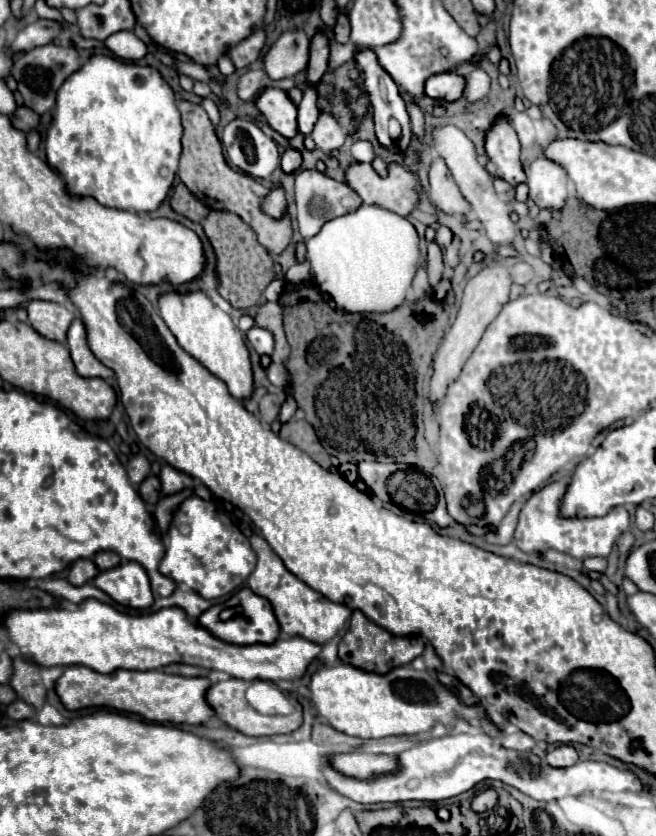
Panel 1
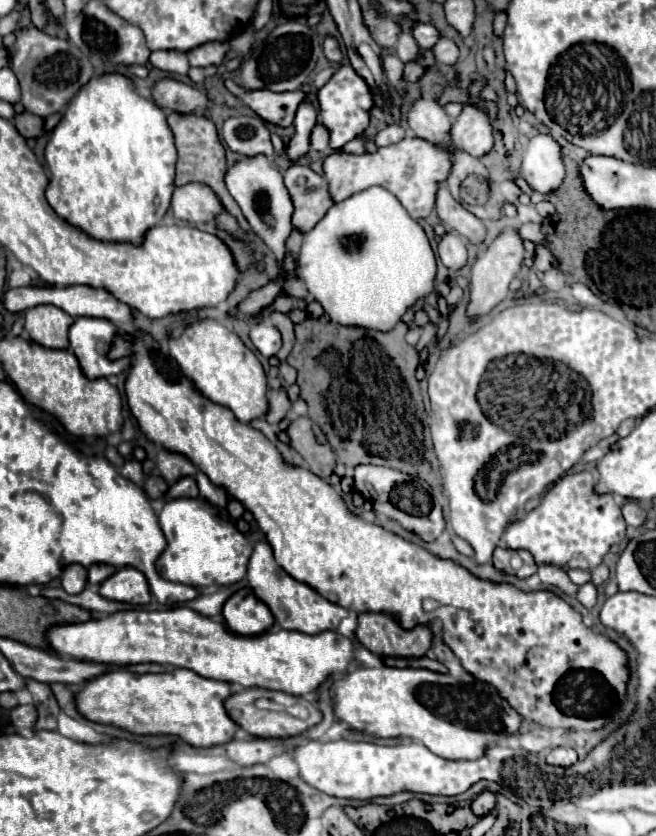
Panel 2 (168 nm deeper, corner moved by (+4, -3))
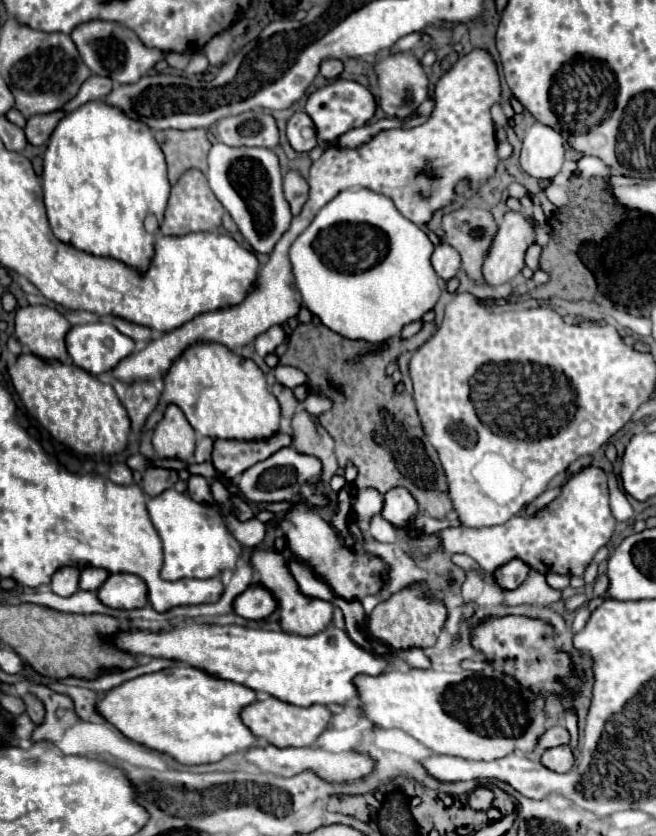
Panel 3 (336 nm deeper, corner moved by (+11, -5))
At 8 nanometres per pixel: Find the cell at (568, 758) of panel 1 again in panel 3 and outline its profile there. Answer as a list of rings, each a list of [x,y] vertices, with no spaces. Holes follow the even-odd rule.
[[[559,745],[559,747],[551,747],[547,751],[543,751],[541,755],[541,763],[557,773],[567,773],[573,767],[573,753],[569,745]]]

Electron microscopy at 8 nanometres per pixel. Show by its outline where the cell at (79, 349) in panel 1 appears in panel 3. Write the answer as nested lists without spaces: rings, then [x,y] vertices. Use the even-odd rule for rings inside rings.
[[[105,321],[75,325],[65,341],[73,363],[91,375],[111,371],[135,349],[135,343],[127,335],[119,333],[115,325]]]

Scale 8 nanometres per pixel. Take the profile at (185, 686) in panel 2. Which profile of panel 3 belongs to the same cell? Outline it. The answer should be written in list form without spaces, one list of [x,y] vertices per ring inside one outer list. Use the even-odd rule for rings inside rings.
[[[179,663],[109,689],[99,697],[95,709],[127,739],[167,753],[183,765],[199,765],[219,761],[253,745],[255,735],[239,717],[239,711],[253,701],[255,691],[233,681],[211,677],[187,663]]]

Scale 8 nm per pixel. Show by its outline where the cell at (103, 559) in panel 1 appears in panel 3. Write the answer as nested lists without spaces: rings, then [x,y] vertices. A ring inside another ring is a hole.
[[[87,567],[81,571],[81,581],[79,587],[85,591],[97,591],[101,587],[101,583],[109,577],[109,573],[105,569],[97,569],[97,567]]]

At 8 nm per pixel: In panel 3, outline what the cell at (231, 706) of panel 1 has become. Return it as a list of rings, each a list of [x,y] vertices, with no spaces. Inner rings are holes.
[[[269,697],[265,701],[255,701],[241,709],[243,723],[251,729],[255,737],[261,737],[269,741],[275,747],[307,747],[313,745],[313,741],[327,729],[331,711],[325,705],[311,705],[311,707],[297,707],[283,703],[275,697]]]

